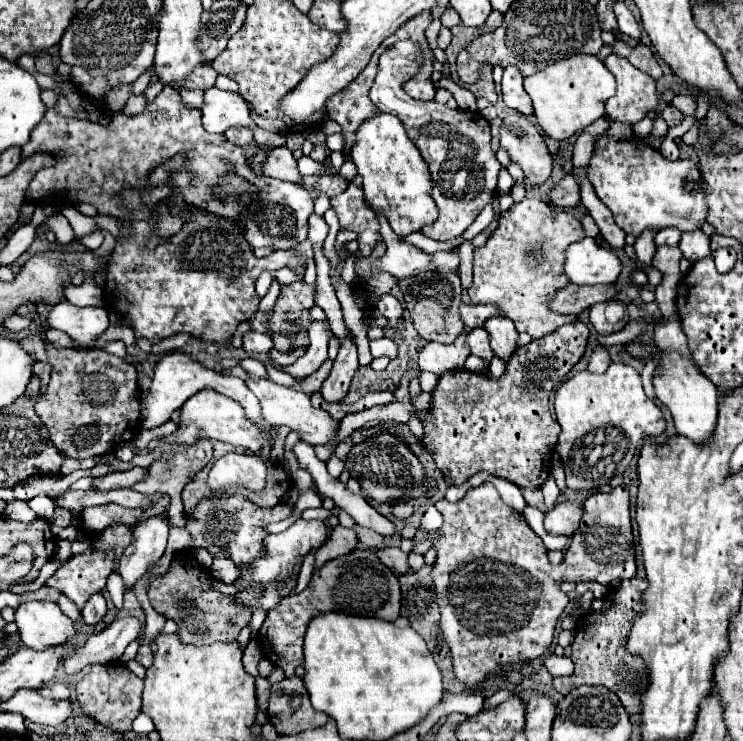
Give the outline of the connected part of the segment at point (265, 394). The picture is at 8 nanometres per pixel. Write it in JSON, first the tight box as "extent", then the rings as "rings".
{"extent":[246,377,338,445],"rings":[[[252,377],[246,379],[246,385],[250,387],[250,391],[258,397],[260,405],[262,405],[262,415],[264,419],[268,419],[268,423],[272,423],[274,427],[282,427],[286,425],[288,429],[294,429],[300,433],[300,439],[310,443],[310,445],[326,445],[332,435],[336,433],[338,429],[338,423],[324,411],[324,409],[316,409],[312,407],[310,403],[310,397],[304,395],[304,393],[298,393],[290,387],[282,387],[282,385],[276,385],[274,381],[270,379],[258,379],[254,381]]]}

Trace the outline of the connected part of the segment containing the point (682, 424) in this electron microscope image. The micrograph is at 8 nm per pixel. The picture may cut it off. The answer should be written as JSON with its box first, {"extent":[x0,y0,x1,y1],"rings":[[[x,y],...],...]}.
{"extent":[652,351,718,443],"rings":[[[660,351],[660,359],[652,373],[656,397],[670,409],[676,431],[694,443],[704,443],[712,437],[718,419],[718,391],[716,385],[684,355],[678,351]]]}

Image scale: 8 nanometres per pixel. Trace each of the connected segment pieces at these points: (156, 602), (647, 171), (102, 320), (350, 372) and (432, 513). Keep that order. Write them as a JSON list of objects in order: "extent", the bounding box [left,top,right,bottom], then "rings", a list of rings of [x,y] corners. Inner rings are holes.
[{"extent":[148,553,250,647],"rings":[[[192,553],[176,555],[176,561],[170,567],[170,573],[162,579],[162,585],[150,585],[148,599],[152,607],[164,615],[166,619],[172,619],[174,623],[186,623],[178,625],[176,635],[186,645],[206,647],[218,641],[234,641],[244,625],[250,621],[250,611],[242,605],[238,605],[232,595],[222,595],[220,591],[210,587],[210,571],[198,561],[194,561]]]},{"extent":[588,137,706,237],"rings":[[[600,137],[594,145],[590,159],[588,179],[598,199],[612,211],[616,225],[634,237],[644,229],[678,227],[680,231],[694,231],[706,221],[706,203],[702,191],[702,175],[694,161],[678,159],[670,161],[652,149],[646,139],[612,139]]]},{"extent":[48,301,110,349],"rings":[[[62,301],[50,311],[48,325],[64,331],[78,347],[88,349],[94,347],[96,339],[110,327],[110,321],[104,307],[76,307]]]},{"extent":[322,337,358,403],"rings":[[[352,337],[342,339],[340,353],[334,361],[332,373],[328,375],[328,379],[322,385],[324,401],[328,401],[328,403],[342,401],[348,395],[348,389],[350,389],[356,369],[358,369],[358,351],[356,351],[354,339]]]},{"extent":[421,506,443,531],"rings":[[[430,506],[421,519],[422,527],[428,531],[439,529],[443,524],[443,517],[435,506]]]}]

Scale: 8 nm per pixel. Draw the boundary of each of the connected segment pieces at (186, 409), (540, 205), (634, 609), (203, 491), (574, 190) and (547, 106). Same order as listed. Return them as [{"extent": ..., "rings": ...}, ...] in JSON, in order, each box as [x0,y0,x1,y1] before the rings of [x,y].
[{"extent":[148,389,270,451],"rings":[[[204,389],[200,393],[196,393],[194,397],[190,397],[182,409],[180,409],[180,423],[178,423],[178,433],[174,435],[168,435],[168,437],[158,437],[158,439],[152,439],[148,443],[148,449],[156,449],[160,443],[184,443],[184,445],[194,445],[198,439],[212,439],[212,441],[224,441],[224,443],[230,443],[230,445],[242,445],[250,451],[258,451],[264,443],[270,443],[268,435],[260,433],[260,429],[256,429],[256,425],[248,423],[248,419],[244,419],[244,411],[242,407],[216,393],[214,389]]]},{"extent":[468,197,586,339],"rings":[[[530,197],[514,203],[508,211],[502,211],[500,225],[486,241],[486,245],[474,251],[474,283],[468,289],[472,303],[496,303],[498,307],[502,307],[506,317],[514,321],[518,333],[528,333],[534,339],[540,339],[566,323],[574,323],[580,315],[562,315],[550,311],[550,299],[556,291],[564,289],[570,283],[564,275],[564,251],[568,249],[568,245],[584,237],[586,233],[582,229],[582,223],[570,211],[554,209],[548,203]]]},{"extent":[554,577,648,715],"rings":[[[634,577],[624,579],[618,587],[608,589],[604,595],[604,607],[600,611],[584,613],[574,629],[574,643],[572,643],[572,661],[574,661],[574,673],[566,677],[554,677],[554,689],[562,695],[572,691],[580,685],[604,685],[610,691],[614,691],[622,705],[626,707],[628,715],[642,711],[640,695],[648,689],[648,671],[646,663],[638,655],[630,655],[626,651],[626,641],[632,629],[634,617],[644,609],[642,595],[646,593],[648,583]]]},{"extent":[182,467,210,511],"rings":[[[204,467],[182,491],[182,503],[184,503],[184,511],[192,511],[192,507],[196,507],[196,503],[210,495],[210,487],[208,487],[208,471],[210,467]]]},{"extent":[550,173,580,209],"rings":[[[570,173],[566,175],[552,191],[550,191],[550,203],[560,209],[572,209],[580,201],[580,185],[576,177]]]},{"extent":[524,55,616,139],"rings":[[[576,55],[548,65],[544,71],[524,79],[532,97],[534,115],[542,131],[552,139],[568,139],[604,115],[606,99],[616,93],[616,79],[596,55]]]}]

